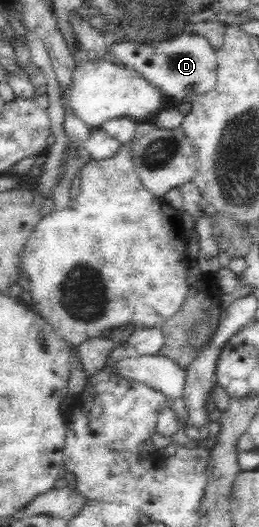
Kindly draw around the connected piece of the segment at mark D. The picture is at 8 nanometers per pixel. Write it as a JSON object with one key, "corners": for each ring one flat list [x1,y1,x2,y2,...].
{"corners":[[186,32,176,39,154,45,120,42,113,44,113,50,125,65,134,68,134,71,156,87,160,94,172,97,178,103,207,93,214,87,214,81,216,81,215,49,200,35]]}

